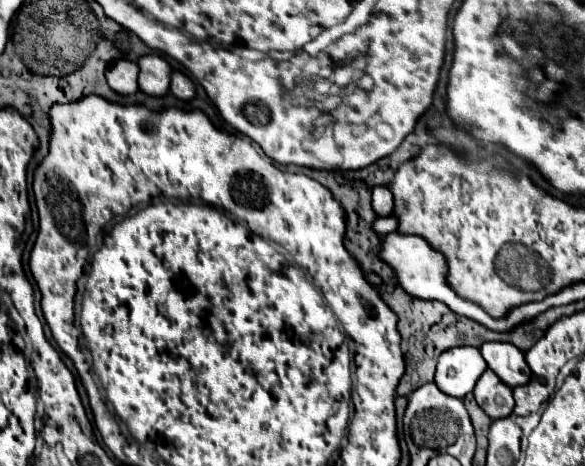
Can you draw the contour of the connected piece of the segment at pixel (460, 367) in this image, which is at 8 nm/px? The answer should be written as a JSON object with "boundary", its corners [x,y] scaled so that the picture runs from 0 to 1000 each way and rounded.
{"boundary":[[[774,745],[754,758],[744,796],[744,826],[771,852],[795,852],[809,839],[812,822],[832,792],[829,770],[819,749],[809,745]]]}

